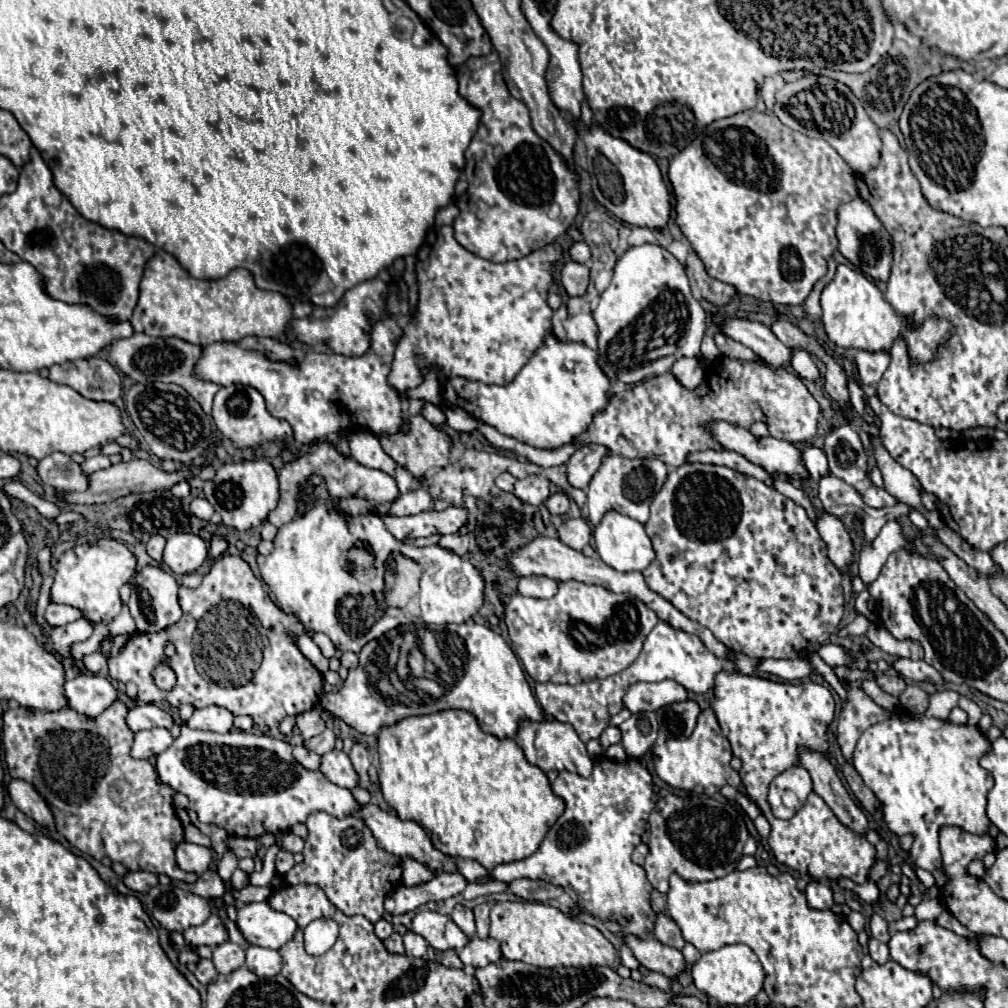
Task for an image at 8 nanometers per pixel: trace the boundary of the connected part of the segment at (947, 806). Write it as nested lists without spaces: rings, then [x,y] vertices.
[[[923,714],[889,718],[861,734],[853,752],[853,766],[883,804],[889,830],[897,836],[915,836],[911,848],[915,866],[929,872],[941,868],[939,828],[945,824],[959,826],[971,834],[987,832],[985,796],[993,786],[993,776],[979,766],[979,760],[989,750],[991,742],[977,726],[949,724]]]

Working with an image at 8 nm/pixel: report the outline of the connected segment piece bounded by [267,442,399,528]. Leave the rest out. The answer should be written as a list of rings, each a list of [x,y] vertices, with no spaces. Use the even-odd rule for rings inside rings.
[[[321,442],[321,444],[315,444],[309,448],[307,454],[299,456],[297,460],[289,462],[283,466],[283,470],[279,472],[279,484],[281,484],[281,500],[277,504],[277,508],[273,512],[269,512],[267,520],[271,524],[275,524],[277,528],[287,524],[289,520],[297,518],[297,498],[299,498],[299,484],[311,476],[311,474],[321,474],[327,482],[327,488],[329,488],[329,494],[333,498],[349,498],[349,496],[365,496],[369,498],[371,502],[375,504],[389,504],[393,502],[397,496],[399,496],[399,490],[397,490],[397,482],[393,476],[381,472],[381,470],[373,470],[373,468],[367,468],[359,462],[355,462],[353,458],[343,458],[329,442]]]

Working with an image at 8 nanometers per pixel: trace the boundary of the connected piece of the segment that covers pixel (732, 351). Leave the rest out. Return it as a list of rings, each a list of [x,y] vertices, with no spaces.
[[[717,332],[717,334],[713,336],[713,340],[715,340],[715,344],[717,344],[717,348],[719,348],[719,352],[721,352],[723,356],[733,356],[733,358],[737,358],[737,360],[757,360],[757,356],[755,356],[753,350],[749,350],[749,348],[743,346],[741,342],[737,342],[737,340],[721,334],[721,332]]]

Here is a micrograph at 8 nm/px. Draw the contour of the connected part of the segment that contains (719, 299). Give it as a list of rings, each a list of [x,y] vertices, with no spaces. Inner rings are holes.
[[[689,254],[687,258],[687,264],[693,268],[693,276],[695,276],[695,282],[703,294],[703,298],[711,304],[717,304],[717,306],[725,306],[729,302],[733,302],[737,298],[737,290],[731,286],[731,284],[725,284],[721,280],[715,280],[711,278],[707,272],[705,272],[705,266],[701,264],[701,260],[695,256],[695,254]]]

